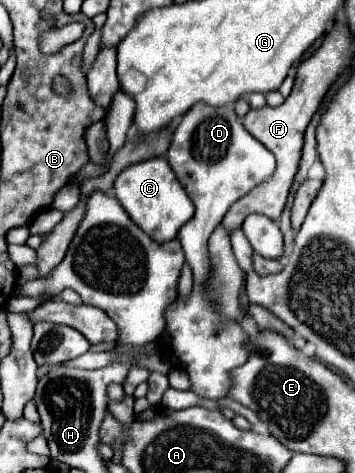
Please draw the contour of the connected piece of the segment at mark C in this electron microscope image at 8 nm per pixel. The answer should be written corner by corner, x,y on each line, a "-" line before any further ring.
162,157
148,159
132,167
126,167
118,175
112,193
120,201
124,211
130,215
130,219
156,243
166,243
174,239
180,227
184,227
194,215
194,205
190,197
178,183
168,161

